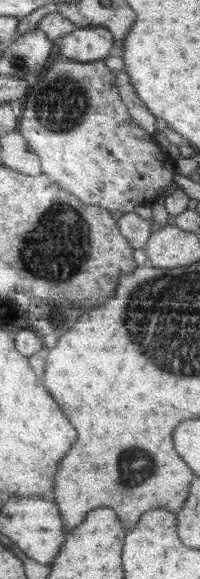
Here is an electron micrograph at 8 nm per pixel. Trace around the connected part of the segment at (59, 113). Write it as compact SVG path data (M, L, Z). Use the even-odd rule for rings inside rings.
M61 56L55 60L53 65L48 67L46 71L38 74L37 78L38 81L36 85L30 89L28 97L25 96L22 104L19 106L21 121L16 130L26 138L30 151L38 155L44 175L52 177L62 189L66 189L68 193L72 193L74 197L78 197L78 199L80 199L82 203L86 203L86 205L100 206L110 212L121 211L123 214L133 212L136 205L151 205L156 200L156 197L164 197L164 195L166 196L168 194L166 190L168 190L170 184L174 183L175 173L177 171L175 168L175 160L158 146L154 136L145 132L132 120L132 117L128 115L128 111L124 106L124 102L119 94L119 89L115 83L115 75L105 65L104 60L79 63Z

